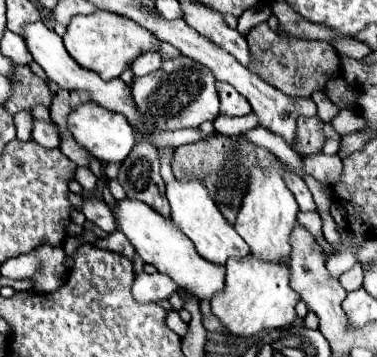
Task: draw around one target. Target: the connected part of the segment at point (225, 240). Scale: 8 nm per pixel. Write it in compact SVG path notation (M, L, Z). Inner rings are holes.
M191 176L185 180L177 178L173 182L167 182L167 200L171 204L171 220L195 244L199 256L203 256L205 260L215 262L215 264L225 264L227 258L231 258L231 256L241 258L241 256L249 254L247 244L237 234L233 224L229 224L223 218L223 214L219 212L219 208L207 194L207 186L203 186L203 182L199 178Z

